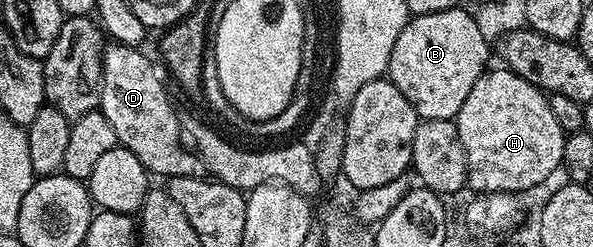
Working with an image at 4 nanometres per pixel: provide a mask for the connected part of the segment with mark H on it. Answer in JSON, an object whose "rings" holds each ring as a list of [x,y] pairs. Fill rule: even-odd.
{"rings":[[[504,67],[490,68],[471,87],[471,95],[467,95],[463,107],[459,107],[456,118],[459,139],[463,143],[463,151],[467,155],[469,168],[468,188],[482,193],[516,193],[521,189],[533,189],[541,185],[553,172],[561,169],[563,159],[563,143],[566,133],[555,123],[555,115],[551,115],[549,97],[537,86],[532,85],[517,73]]]}

